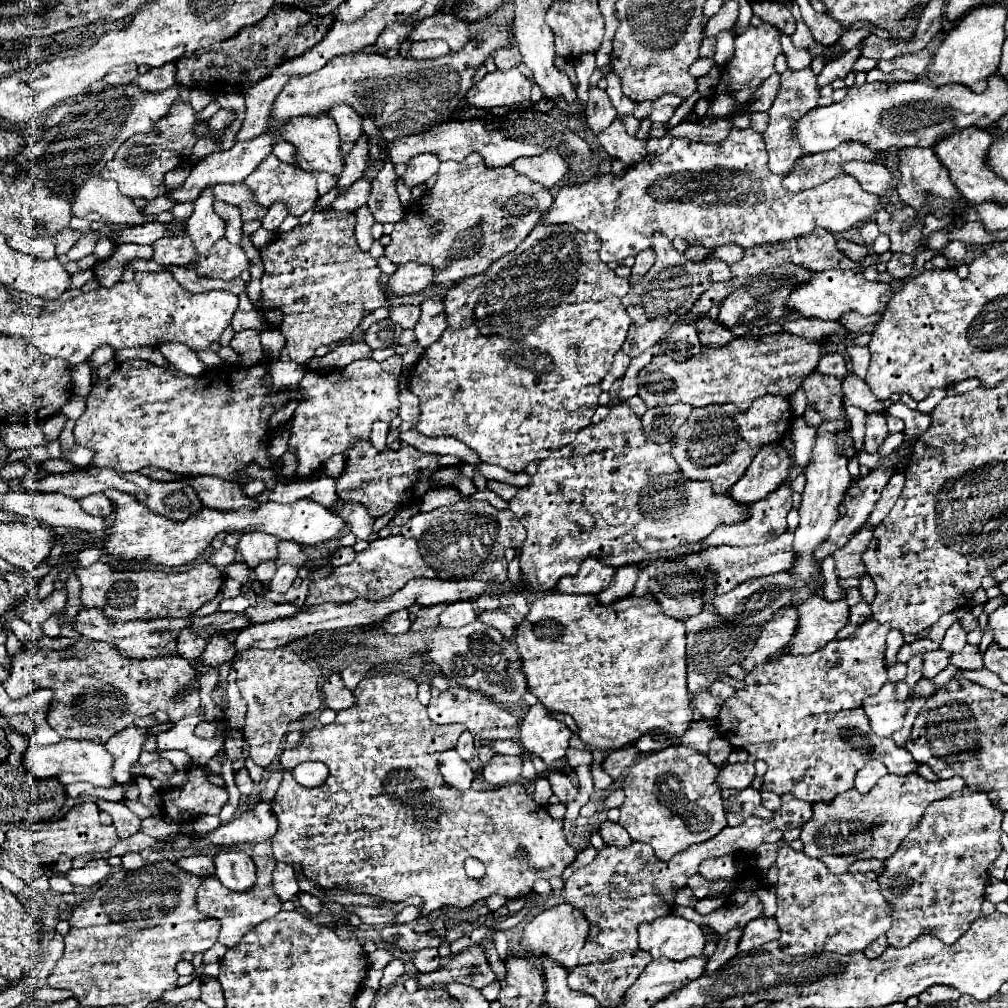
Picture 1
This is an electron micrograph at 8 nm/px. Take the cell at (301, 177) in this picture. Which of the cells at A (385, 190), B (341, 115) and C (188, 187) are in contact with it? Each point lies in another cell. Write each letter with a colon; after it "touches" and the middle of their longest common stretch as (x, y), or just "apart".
A: apart
B: apart
C: touches (257, 167)

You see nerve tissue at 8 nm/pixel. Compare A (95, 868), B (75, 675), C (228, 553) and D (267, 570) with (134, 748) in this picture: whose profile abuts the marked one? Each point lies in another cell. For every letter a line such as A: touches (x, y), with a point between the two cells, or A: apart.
A: apart
B: touches (117, 733)
C: apart
D: apart

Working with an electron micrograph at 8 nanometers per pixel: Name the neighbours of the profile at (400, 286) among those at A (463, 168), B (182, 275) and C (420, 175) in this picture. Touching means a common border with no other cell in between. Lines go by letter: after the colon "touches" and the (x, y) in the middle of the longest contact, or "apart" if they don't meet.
A: touches (422, 263)
B: apart
C: apart

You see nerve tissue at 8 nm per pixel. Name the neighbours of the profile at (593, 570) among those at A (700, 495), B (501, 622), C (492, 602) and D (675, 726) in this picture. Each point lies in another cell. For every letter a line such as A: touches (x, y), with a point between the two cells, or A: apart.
A: touches (580, 566)
B: apart
C: apart
D: touches (577, 593)

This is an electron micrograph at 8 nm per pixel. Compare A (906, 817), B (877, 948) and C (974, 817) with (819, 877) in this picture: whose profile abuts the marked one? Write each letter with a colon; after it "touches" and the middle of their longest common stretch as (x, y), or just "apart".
A: touches (818, 859)
B: touches (874, 940)
C: touches (888, 903)

